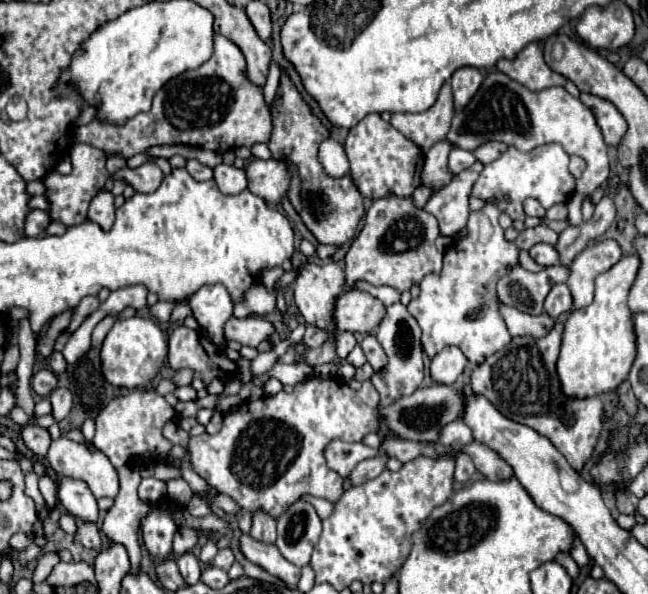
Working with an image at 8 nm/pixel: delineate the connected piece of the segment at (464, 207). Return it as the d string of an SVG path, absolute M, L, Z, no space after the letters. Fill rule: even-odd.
M476 161L470 169L456 175L446 187L438 189L426 203L426 211L430 211L438 219L442 235L452 237L454 233L464 229L470 215L468 195L483 168L484 165Z

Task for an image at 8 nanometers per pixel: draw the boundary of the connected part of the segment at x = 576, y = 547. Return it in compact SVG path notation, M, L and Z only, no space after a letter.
M578 539L574 541L570 555L572 555L572 559L578 563L578 567L588 567L588 565L590 565L590 557L588 557L588 553L586 553L584 545L582 545Z

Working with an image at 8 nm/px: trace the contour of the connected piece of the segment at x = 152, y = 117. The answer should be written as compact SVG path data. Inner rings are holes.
M216 35L214 55L194 71L186 71L170 79L154 97L148 113L128 119L124 125L94 119L84 127L74 129L74 141L88 143L100 151L118 153L128 159L142 153L150 145L190 145L224 153L236 147L268 143L272 131L270 107L262 89L246 75L246 61L238 45Z

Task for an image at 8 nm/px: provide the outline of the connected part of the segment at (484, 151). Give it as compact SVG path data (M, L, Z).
M490 141L490 143L482 143L482 147L474 149L474 155L478 161L482 161L486 165L486 163L492 163L494 159L498 159L498 155L502 155L506 149L508 149L506 143Z

